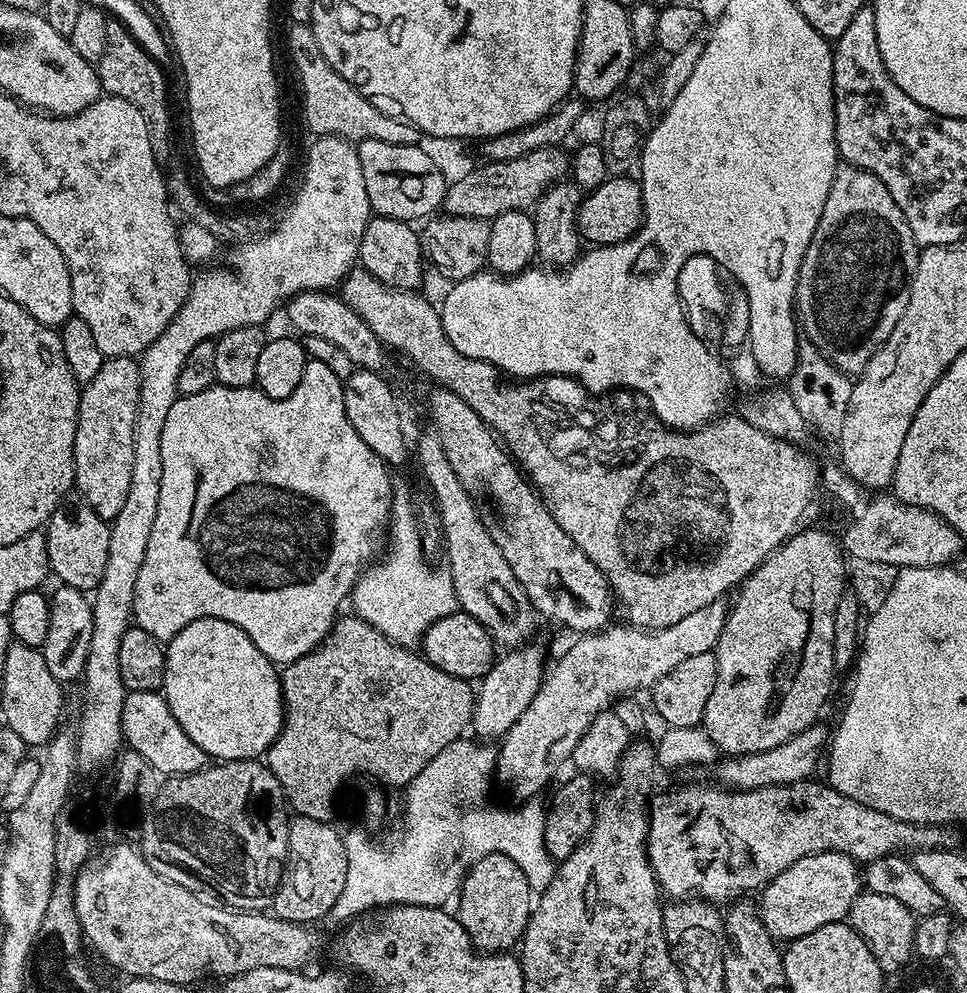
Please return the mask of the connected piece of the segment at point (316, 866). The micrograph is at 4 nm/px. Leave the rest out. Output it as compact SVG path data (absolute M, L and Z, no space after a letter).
M293 815L288 822L288 863L284 865L284 877L280 879L280 887L276 890L276 897L272 899L271 911L281 920L290 920L294 924L311 925L322 918L334 902L345 885L347 852L344 836L332 829L331 823Z

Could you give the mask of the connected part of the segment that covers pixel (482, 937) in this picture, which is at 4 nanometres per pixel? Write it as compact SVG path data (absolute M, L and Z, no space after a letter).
M500 853L486 854L471 865L458 891L458 919L472 940L472 947L485 954L504 954L519 945L534 907L534 893L517 863Z

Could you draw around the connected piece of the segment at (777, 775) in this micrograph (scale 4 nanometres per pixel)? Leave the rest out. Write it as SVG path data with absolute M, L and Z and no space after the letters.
M824 722L811 724L794 738L774 746L769 752L751 752L745 756L734 756L719 761L720 780L723 787L734 792L749 792L755 788L776 788L779 784L798 784L813 775L816 763L825 755L830 744L830 728Z

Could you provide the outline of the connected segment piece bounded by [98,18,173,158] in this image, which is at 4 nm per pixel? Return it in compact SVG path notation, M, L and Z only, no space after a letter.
M118 19L106 22L106 50L98 65L100 87L107 95L117 96L134 106L148 120L152 131L152 146L160 158L173 155L172 136L168 131L172 124L168 121L168 88L164 85L165 69L158 64L146 49L128 32L128 28Z

